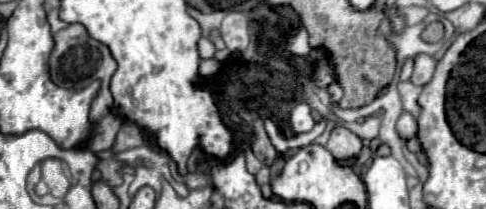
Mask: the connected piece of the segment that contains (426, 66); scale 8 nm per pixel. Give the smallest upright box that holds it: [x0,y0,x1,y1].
[411,54,435,84]

